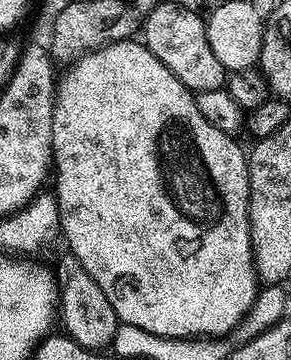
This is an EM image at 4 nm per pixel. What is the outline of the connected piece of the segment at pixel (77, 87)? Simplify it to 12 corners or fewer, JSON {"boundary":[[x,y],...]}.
{"boundary":[[133,38],[56,83],[69,254],[119,324],[226,337],[250,165]]}

